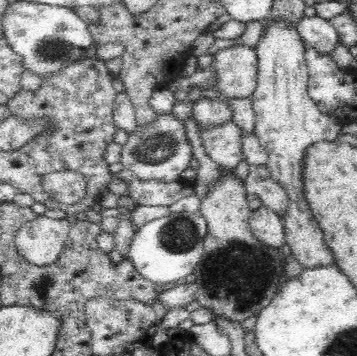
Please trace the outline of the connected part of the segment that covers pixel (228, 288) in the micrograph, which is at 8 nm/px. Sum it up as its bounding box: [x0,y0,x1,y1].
[193,166,289,323]

